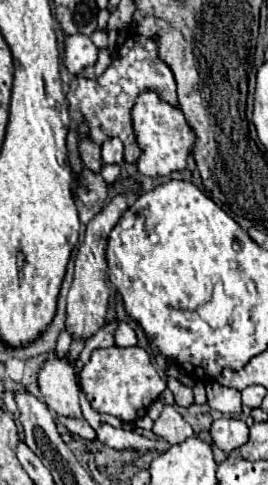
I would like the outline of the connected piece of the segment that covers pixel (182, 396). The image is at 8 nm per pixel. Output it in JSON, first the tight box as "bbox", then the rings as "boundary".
{"bbox":[167,380,193,406],"boundary":[[[167,380],[167,384],[175,396],[177,406],[191,406],[193,404],[193,390],[189,386],[183,386],[181,382],[171,382],[171,380]]]}

